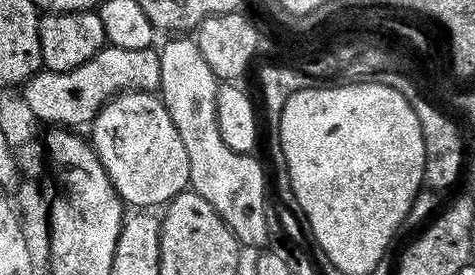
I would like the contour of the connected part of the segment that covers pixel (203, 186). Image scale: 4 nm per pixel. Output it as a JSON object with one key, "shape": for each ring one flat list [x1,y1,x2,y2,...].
{"shape":[[197,41,170,42,162,54,162,90,161,97,170,109,172,120,176,122,178,131,182,134,184,148,190,161,190,180,193,193,208,200,221,212,226,221,238,236,239,242,254,246,262,246,270,238,270,186,266,183,266,170,257,162,257,157,248,154,237,154,224,144,224,136,220,136,216,100,220,79,212,67,206,63,202,49]]}

